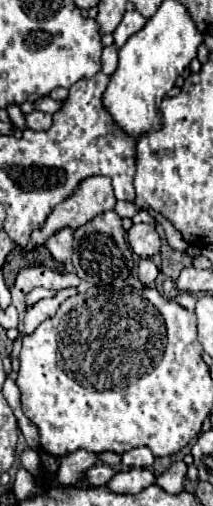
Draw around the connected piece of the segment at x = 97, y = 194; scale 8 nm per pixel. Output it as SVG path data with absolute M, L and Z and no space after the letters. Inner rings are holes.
M103 175L89 177L79 185L79 189L69 199L59 203L49 213L49 217L37 231L33 231L33 239L29 241L29 245L41 247L47 243L47 239L53 233L65 227L71 227L71 229L83 227L89 219L113 207L115 207L115 195L111 187L111 179L105 179Z

